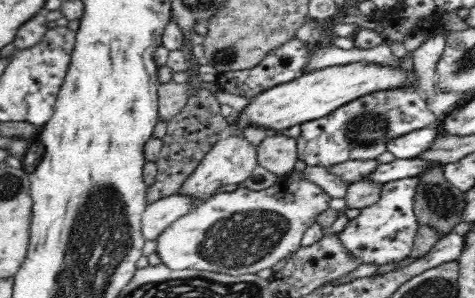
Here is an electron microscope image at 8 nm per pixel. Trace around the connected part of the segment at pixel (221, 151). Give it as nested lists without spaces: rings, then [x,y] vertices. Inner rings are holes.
[[[227,134],[211,146],[205,157],[194,167],[193,173],[178,187],[176,194],[190,197],[190,209],[193,210],[213,195],[217,195],[221,187],[246,182],[258,166],[256,149],[247,140]]]

